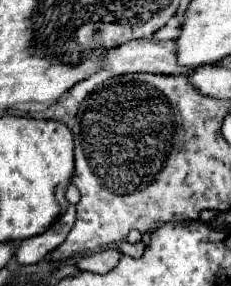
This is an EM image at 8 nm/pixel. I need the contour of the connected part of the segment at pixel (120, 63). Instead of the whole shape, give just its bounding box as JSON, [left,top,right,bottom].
[101,39,195,75]

